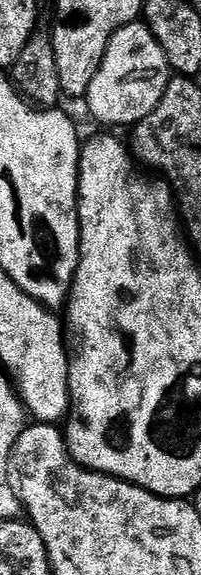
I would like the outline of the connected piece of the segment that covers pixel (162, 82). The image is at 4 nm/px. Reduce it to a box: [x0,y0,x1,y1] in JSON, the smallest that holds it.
[84,20,172,128]

